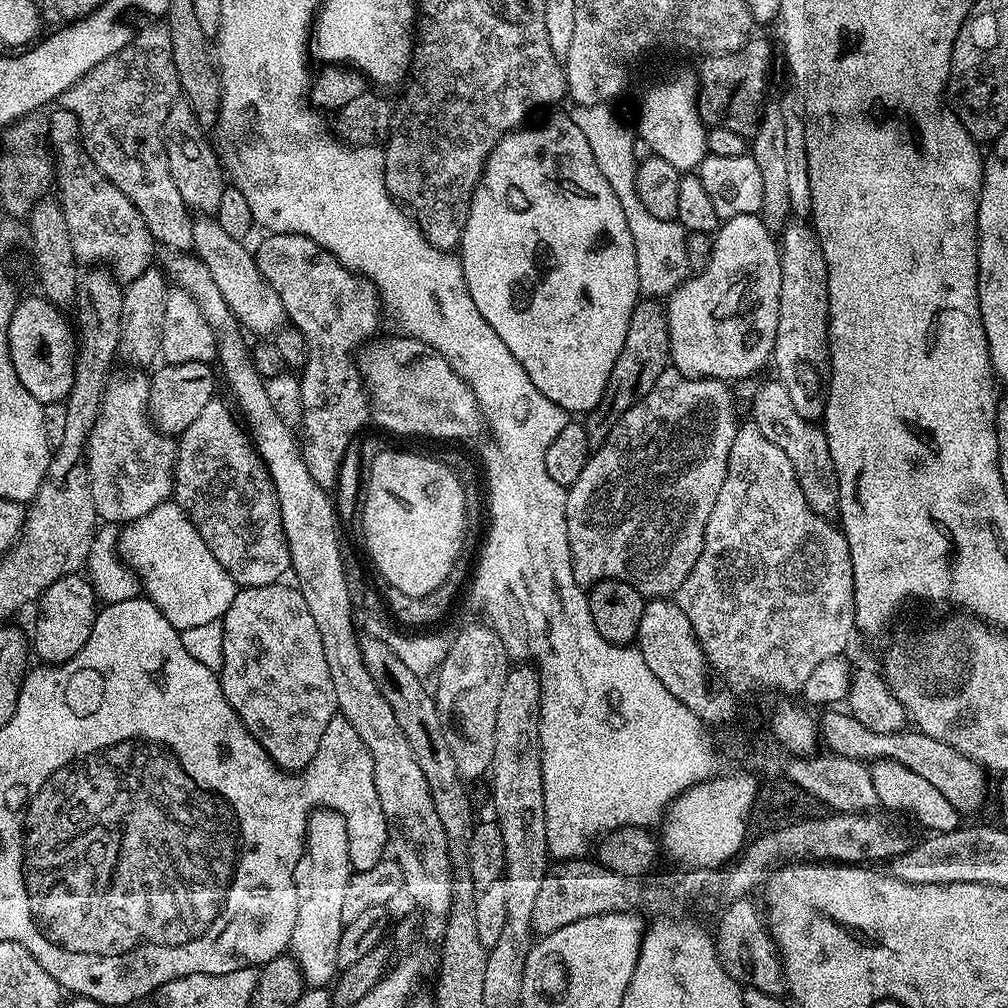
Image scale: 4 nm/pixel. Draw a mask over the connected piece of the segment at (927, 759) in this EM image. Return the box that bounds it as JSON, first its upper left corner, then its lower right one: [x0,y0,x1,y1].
[818,710,988,814]

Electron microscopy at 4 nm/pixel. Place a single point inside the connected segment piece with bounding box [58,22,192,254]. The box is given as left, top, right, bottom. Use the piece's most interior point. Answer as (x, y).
(121, 104)

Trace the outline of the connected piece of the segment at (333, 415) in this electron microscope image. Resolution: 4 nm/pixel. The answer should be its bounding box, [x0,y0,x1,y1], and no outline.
[254,232,382,486]

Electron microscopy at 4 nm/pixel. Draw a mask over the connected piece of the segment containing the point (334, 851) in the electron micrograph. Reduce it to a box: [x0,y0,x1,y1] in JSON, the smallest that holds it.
[290,806,354,988]

